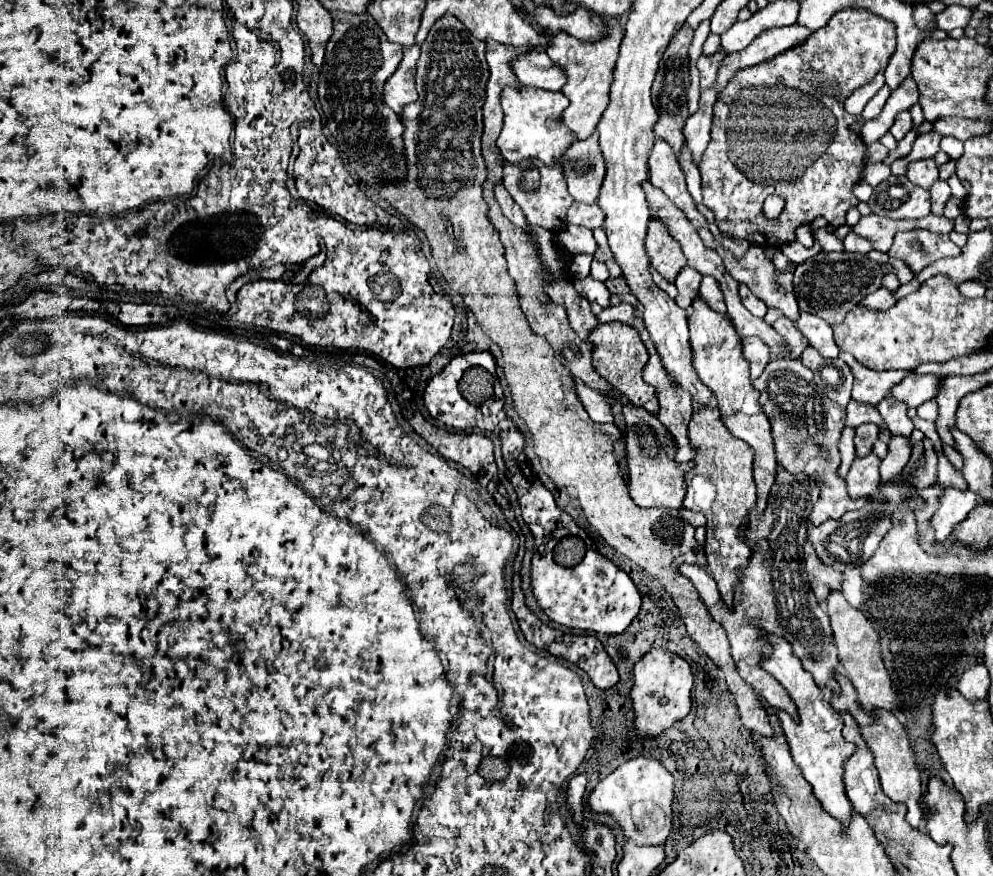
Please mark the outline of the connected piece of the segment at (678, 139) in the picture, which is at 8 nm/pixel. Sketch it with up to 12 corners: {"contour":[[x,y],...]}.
{"contour":[[682,25],[664,51],[652,85],[656,137],[676,155],[684,145],[690,87],[688,47]]}

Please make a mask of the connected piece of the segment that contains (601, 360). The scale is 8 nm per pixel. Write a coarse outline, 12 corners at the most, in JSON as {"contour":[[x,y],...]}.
{"contour":[[606,323],[590,333],[594,369],[630,403],[658,415],[642,379],[638,331]]}

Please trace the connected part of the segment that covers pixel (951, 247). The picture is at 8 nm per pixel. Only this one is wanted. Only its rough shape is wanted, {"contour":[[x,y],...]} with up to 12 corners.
{"contour":[[922,229],[898,233],[888,251],[914,273],[956,257],[948,235]]}

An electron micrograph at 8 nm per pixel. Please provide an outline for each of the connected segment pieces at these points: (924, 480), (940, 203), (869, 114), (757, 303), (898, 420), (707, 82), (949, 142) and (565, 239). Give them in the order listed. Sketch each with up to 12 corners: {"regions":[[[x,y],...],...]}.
{"regions":[[[924,438],[924,463],[909,477],[919,489],[933,485],[938,460],[930,439]],[[946,181],[930,187],[932,213],[942,215],[950,197]],[[882,87],[864,107],[862,117],[874,119],[886,99],[890,97],[890,87]],[[740,285],[740,299],[754,317],[764,317],[768,311],[746,285]],[[886,397],[880,403],[880,415],[890,433],[910,435],[912,419],[902,401]],[[720,49],[712,57],[698,59],[702,89],[716,81],[718,65],[724,59]],[[942,137],[940,149],[950,157],[962,155],[962,141]],[[566,225],[556,239],[572,253],[594,253],[592,231]]]}

